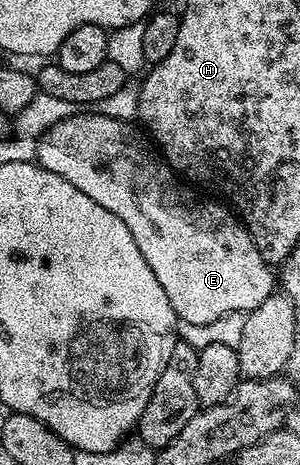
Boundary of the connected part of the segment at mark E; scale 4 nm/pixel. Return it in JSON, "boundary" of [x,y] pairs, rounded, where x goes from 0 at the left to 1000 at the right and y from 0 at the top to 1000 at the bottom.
{"boundary":[[[253,239],[243,241],[237,252],[190,256],[137,290],[130,303],[117,305],[117,344],[153,368],[180,368],[180,376],[207,376],[207,385],[247,394],[247,402],[260,402],[260,411],[273,411],[273,419],[300,419],[300,428],[313,428],[313,437],[330,437],[333,443],[353,445],[353,454],[367,454],[367,462],[393,462],[393,471],[407,471],[407,480],[420,480],[433,505],[447,505],[447,523],[460,523],[460,540],[473,540],[473,557],[487,557],[487,566],[500,566],[500,583],[513,583],[513,600],[527,600],[527,609],[540,609],[540,626],[553,626],[553,643],[567,643],[567,660],[580,660],[580,669],[600,690],[617,690],[620,695],[713,695],[713,686],[740,686],[770,673],[823,677],[847,660],[860,660],[860,652],[873,652],[873,643],[887,643],[913,628],[910,581],[873,557],[860,531],[847,531],[847,514],[833,514],[827,492],[810,475],[787,465],[783,456],[767,454],[763,443],[730,430],[720,430],[723,434],[677,432],[667,424],[637,424],[610,406],[617,400],[593,387],[590,374],[573,370],[573,361],[560,357],[560,348],[547,344],[543,335],[523,333],[503,318],[493,323],[480,314],[483,297],[470,292],[460,277],[460,288],[453,288],[450,275],[457,277],[450,267],[397,260],[377,252],[327,247],[317,239]]]}

